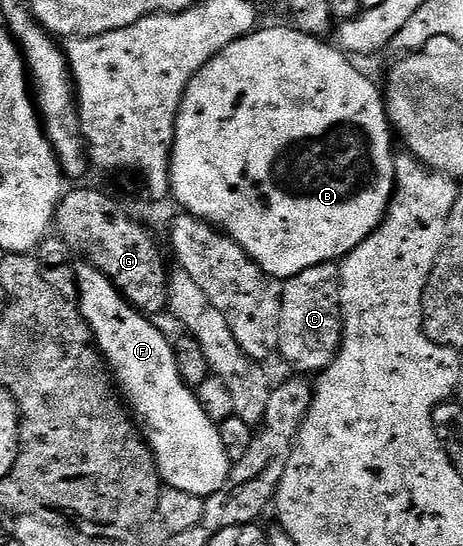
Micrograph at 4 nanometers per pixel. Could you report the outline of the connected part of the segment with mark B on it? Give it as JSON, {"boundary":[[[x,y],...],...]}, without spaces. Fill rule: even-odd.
{"boundary":[[[290,25],[287,26],[271,26],[268,30],[262,30],[262,28],[256,29],[245,37],[238,38],[233,44],[229,44],[229,48],[225,48],[220,54],[213,56],[213,60],[205,63],[201,68],[201,72],[197,72],[197,76],[193,76],[193,80],[181,100],[181,108],[175,121],[175,143],[171,149],[171,194],[173,198],[176,198],[176,200],[183,205],[182,209],[186,211],[186,213],[192,214],[194,218],[200,218],[202,222],[210,222],[212,226],[218,228],[222,233],[226,234],[228,238],[235,241],[264,272],[270,274],[271,277],[276,280],[292,278],[301,272],[305,272],[309,268],[317,268],[326,262],[338,263],[340,260],[346,258],[348,254],[351,254],[353,248],[364,245],[369,235],[383,223],[383,218],[387,215],[391,197],[395,194],[395,171],[397,169],[397,154],[391,151],[393,131],[391,122],[387,119],[385,98],[381,93],[380,87],[378,90],[378,88],[351,63],[354,61],[352,61],[342,49],[336,48],[334,45],[331,47],[330,44],[327,43],[327,40],[323,38],[315,38],[312,34],[306,34],[300,30],[296,30]]]}

